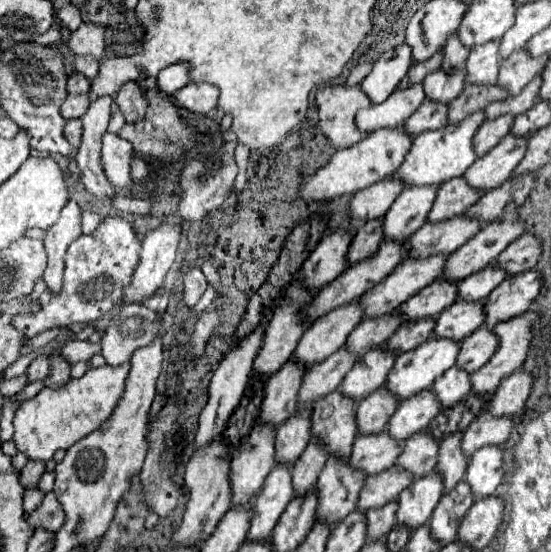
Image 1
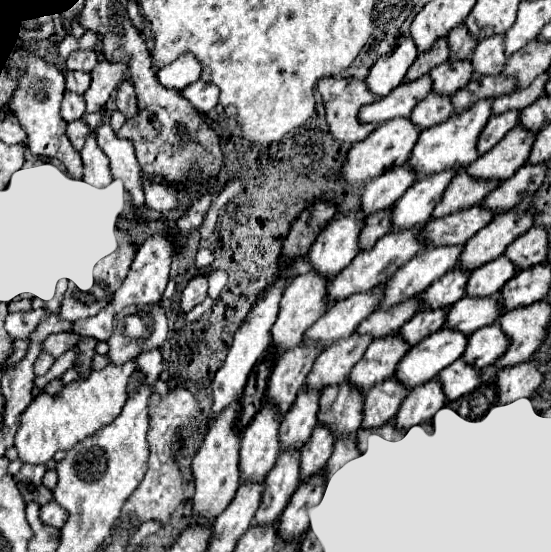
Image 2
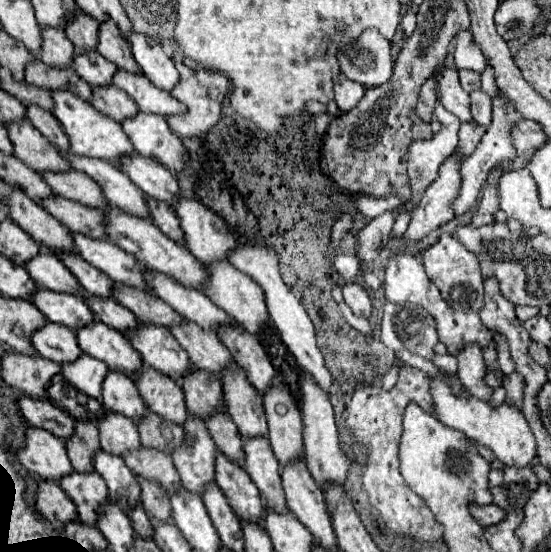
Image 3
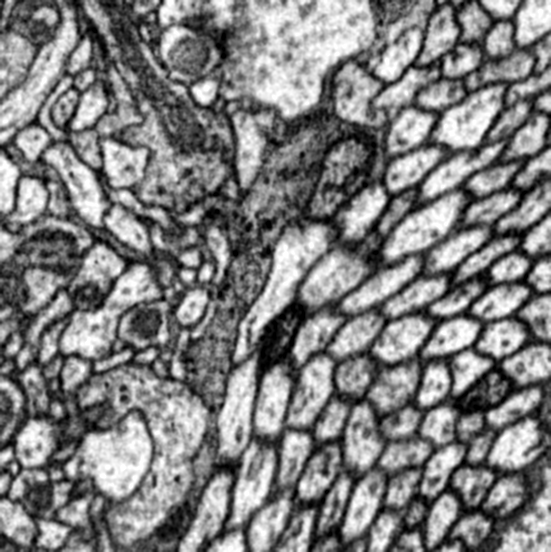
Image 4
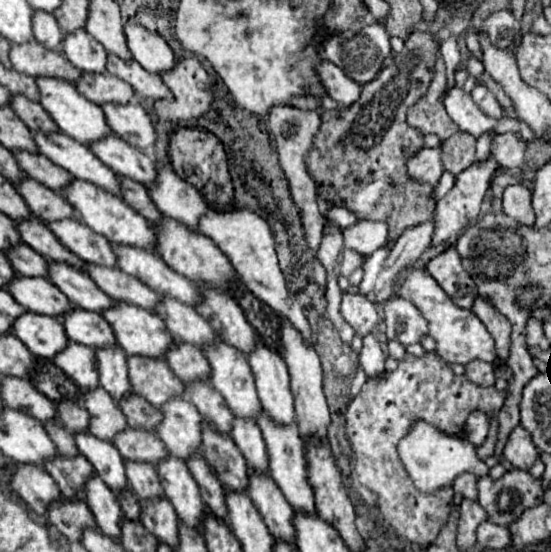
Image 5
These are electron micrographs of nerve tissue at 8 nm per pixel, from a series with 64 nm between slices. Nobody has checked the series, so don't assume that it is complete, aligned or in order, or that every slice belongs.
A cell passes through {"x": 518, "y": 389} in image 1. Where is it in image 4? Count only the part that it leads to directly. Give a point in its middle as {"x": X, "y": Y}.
{"x": 537, "y": 362}

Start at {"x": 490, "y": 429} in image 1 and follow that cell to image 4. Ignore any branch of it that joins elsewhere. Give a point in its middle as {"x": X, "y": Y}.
{"x": 524, "y": 402}

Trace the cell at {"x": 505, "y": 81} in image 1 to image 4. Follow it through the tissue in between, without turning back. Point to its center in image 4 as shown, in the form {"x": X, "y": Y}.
{"x": 550, "y": 47}

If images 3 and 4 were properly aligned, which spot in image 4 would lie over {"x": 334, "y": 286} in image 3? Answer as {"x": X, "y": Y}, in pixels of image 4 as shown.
{"x": 216, "y": 286}

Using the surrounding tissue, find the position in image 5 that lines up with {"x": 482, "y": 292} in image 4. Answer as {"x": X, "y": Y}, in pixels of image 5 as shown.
{"x": 68, "y": 292}

